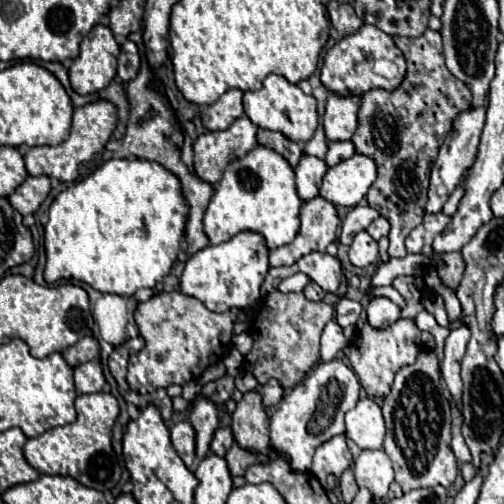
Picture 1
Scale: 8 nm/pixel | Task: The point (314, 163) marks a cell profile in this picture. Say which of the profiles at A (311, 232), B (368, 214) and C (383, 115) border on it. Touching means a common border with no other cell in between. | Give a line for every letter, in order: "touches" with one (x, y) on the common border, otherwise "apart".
A: touches (310, 198)
B: apart
C: apart

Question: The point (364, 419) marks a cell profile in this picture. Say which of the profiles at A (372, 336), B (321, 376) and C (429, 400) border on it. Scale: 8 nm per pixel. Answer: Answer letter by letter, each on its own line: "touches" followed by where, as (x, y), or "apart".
A: touches (373, 398)
B: touches (345, 413)
C: touches (384, 423)

